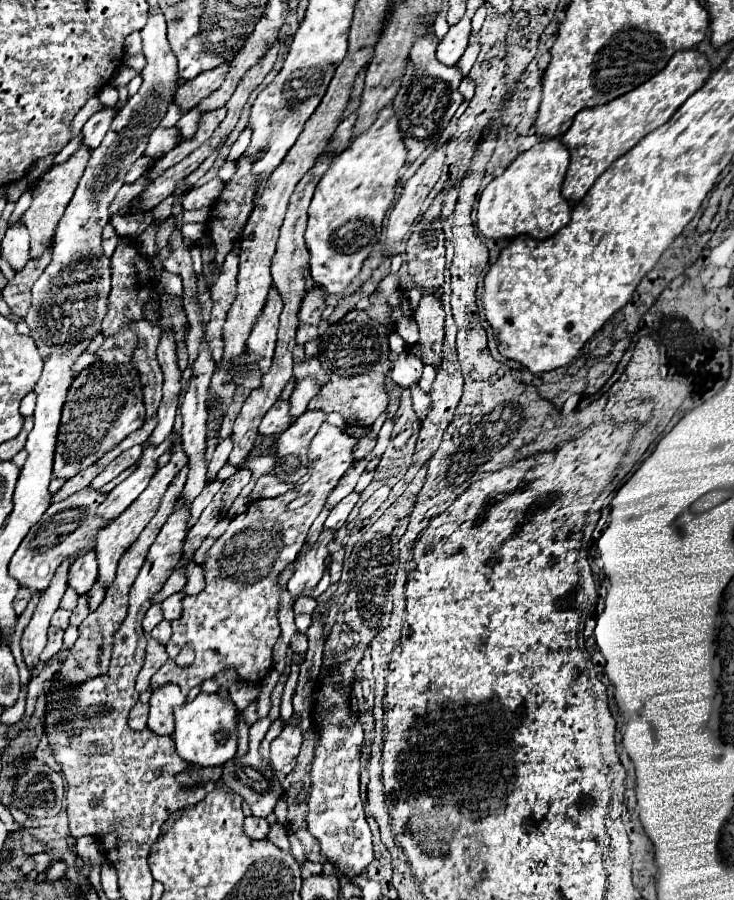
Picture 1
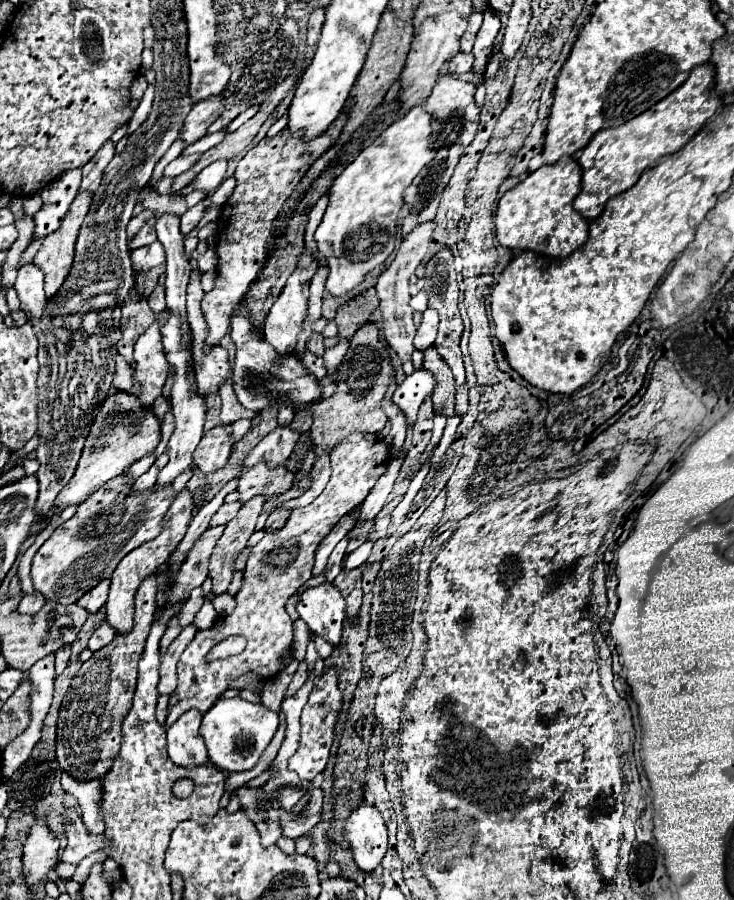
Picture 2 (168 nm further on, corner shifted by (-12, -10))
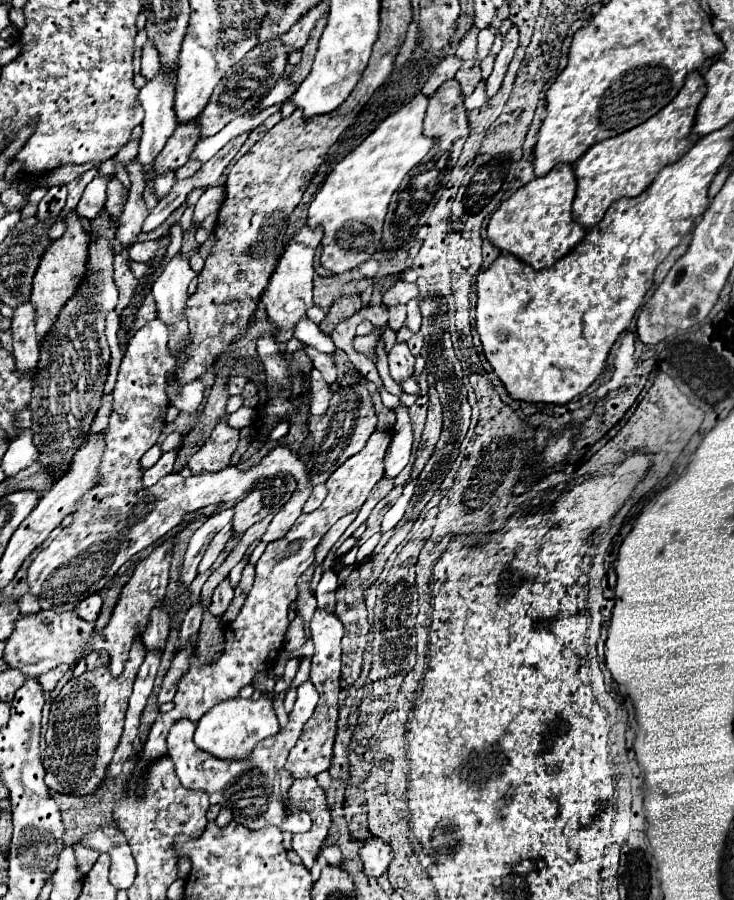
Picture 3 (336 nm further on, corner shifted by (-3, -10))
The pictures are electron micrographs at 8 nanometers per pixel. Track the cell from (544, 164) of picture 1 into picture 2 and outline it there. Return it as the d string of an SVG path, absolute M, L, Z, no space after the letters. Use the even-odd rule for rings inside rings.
M565 156L555 164L543 164L531 172L515 188L507 190L495 212L497 240L505 248L521 248L545 254L549 258L565 258L587 240L589 222L573 208L573 200L581 190L581 166L575 158Z

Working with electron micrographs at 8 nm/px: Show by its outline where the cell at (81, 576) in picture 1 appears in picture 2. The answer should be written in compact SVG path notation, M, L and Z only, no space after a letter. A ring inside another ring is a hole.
M101 580L101 584L97 584L89 592L85 592L85 596L81 596L81 600L77 600L77 604L93 614L107 602L107 592L109 592L109 580Z

